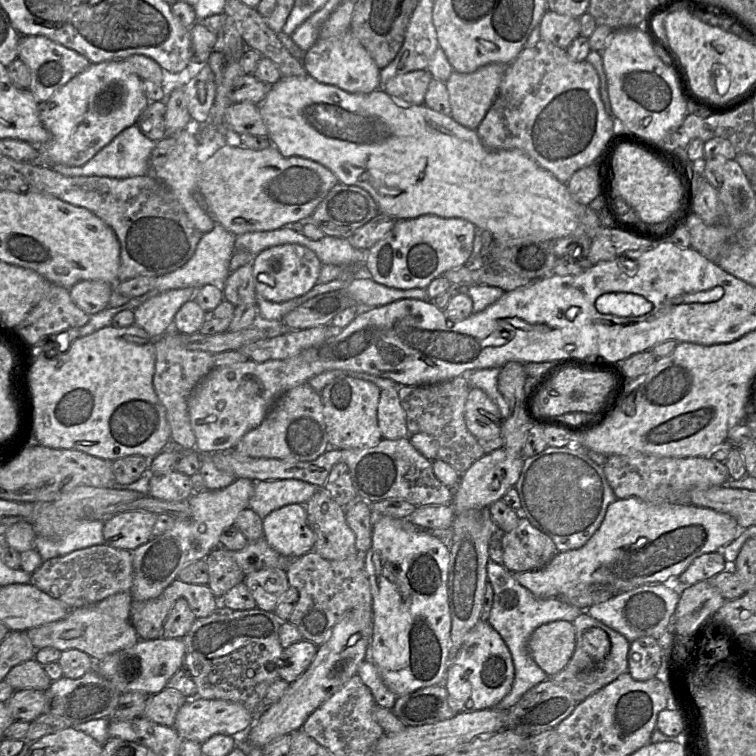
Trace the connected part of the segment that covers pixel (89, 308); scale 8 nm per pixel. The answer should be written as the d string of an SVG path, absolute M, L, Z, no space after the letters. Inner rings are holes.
M82 280L72 286L73 302L89 315L94 315L109 306L114 291L113 284L100 280Z

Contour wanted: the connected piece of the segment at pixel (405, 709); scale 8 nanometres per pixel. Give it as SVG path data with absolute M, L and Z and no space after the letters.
M444 684L428 686L397 697L391 710L406 726L433 724L457 714L448 703Z

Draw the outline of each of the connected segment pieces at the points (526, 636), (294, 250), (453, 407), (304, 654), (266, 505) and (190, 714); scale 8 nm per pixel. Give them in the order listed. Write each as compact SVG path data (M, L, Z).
M491 560L487 565L488 581L494 589L493 607L488 622L499 633L512 656L515 678L510 692L496 705L495 709L508 711L522 695L549 676L536 664L529 653L528 641L539 626L558 620L573 622L583 610L561 598L539 598L523 587L508 569Z
M283 244L261 251L252 261L258 298L275 303L287 302L309 292L317 283L322 262L315 252L300 244Z
M462 375L433 385L401 386L398 391L410 435L427 433L434 436L439 443L438 459L452 466L461 475L486 454L468 430L464 418L471 388L468 376Z
M302 639L284 649L279 677L289 684L297 680L310 666L318 650L313 642Z
M298 479L254 481L254 493L248 508L262 519L272 511L289 504L303 504L321 487Z
M193 697L177 712L173 728L181 738L201 744L216 734L232 736L253 723L250 712L238 702Z

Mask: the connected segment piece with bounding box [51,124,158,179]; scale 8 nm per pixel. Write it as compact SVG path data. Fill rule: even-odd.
M134 124L120 132L84 165L67 166L55 163L51 167L64 176L103 176L119 179L146 175L154 177L149 160L157 143L158 141L150 140L144 136L137 124Z

